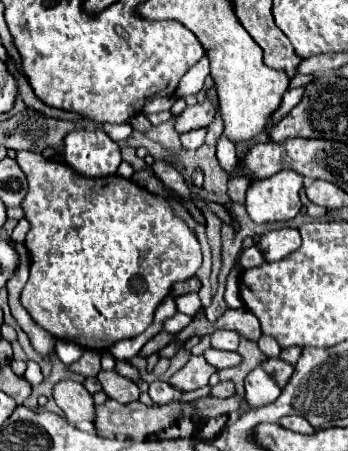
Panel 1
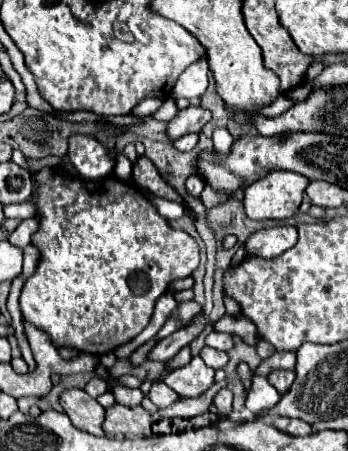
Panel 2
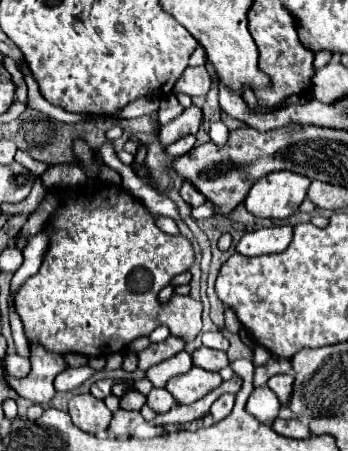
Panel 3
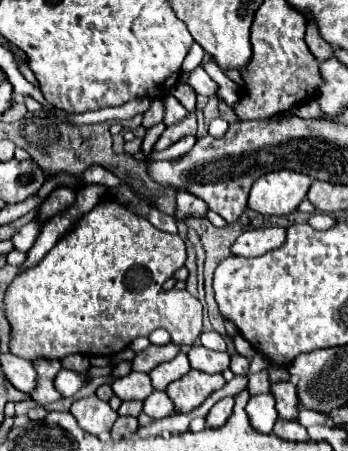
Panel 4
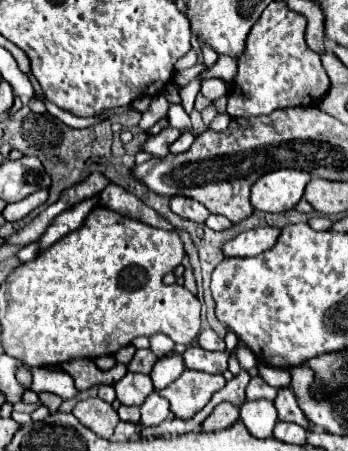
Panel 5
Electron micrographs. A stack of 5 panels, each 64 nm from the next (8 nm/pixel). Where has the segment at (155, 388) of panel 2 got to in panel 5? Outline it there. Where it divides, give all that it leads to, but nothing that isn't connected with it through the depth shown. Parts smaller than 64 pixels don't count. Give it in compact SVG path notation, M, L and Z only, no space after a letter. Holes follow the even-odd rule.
M152 392L146 402L140 406L142 418L140 418L140 426L142 428L152 428L162 424L164 420L170 418L170 408L168 408L168 400L164 400L162 396L158 396L156 392Z

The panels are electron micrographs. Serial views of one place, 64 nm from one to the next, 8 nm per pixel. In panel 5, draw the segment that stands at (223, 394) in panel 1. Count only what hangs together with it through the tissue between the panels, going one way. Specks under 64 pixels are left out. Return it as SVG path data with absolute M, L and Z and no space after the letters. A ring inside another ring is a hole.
M222 402L214 408L214 412L202 422L202 430L204 432L216 432L216 430L224 430L230 428L234 422L238 420L238 408L230 402Z

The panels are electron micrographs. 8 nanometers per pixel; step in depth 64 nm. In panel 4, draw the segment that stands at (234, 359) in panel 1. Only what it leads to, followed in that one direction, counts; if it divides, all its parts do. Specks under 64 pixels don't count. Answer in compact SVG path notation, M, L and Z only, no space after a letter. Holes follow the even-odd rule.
M192 346L188 352L188 360L190 360L190 366L194 370L206 372L206 374L224 372L230 364L228 352L214 352L214 350L208 350L204 346Z

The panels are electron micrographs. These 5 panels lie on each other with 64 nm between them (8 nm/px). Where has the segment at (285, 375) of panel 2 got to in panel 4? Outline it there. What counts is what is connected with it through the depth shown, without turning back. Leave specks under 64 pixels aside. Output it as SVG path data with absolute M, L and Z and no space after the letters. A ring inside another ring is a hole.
M292 382L272 384L272 394L276 398L276 410L284 420L298 420L298 396Z

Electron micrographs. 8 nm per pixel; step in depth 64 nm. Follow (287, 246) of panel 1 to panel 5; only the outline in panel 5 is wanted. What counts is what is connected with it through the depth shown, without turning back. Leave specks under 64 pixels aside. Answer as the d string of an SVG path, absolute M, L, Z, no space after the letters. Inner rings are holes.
M270 226L242 232L222 244L222 254L236 256L236 258L256 256L256 254L272 248L272 244L278 240L278 232L280 232L278 228L270 228Z

